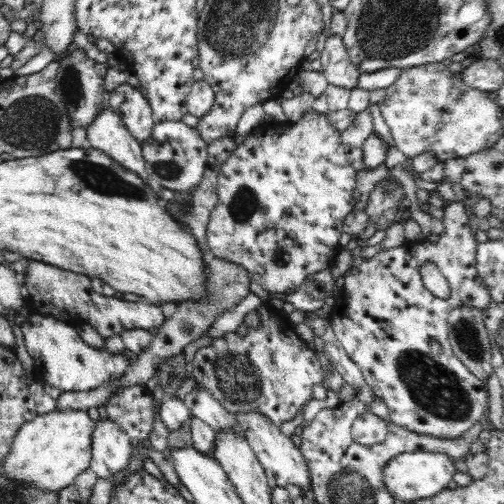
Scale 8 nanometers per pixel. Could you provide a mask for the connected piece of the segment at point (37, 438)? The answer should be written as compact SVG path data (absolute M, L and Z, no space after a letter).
M54 410L36 415L16 431L10 450L2 460L1 475L16 485L57 494L62 488L73 485L74 478L90 466L93 428L94 421L84 410Z

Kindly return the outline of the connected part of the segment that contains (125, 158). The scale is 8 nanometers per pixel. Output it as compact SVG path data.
M110 108L87 126L87 138L92 148L103 152L126 172L134 172L144 184L153 185L145 169L141 142L130 134L122 119L110 112Z

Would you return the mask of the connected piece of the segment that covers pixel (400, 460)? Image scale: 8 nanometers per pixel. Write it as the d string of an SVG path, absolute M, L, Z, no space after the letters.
M402 452L388 462L383 471L383 482L395 500L413 503L447 489L457 472L455 461L444 452Z

